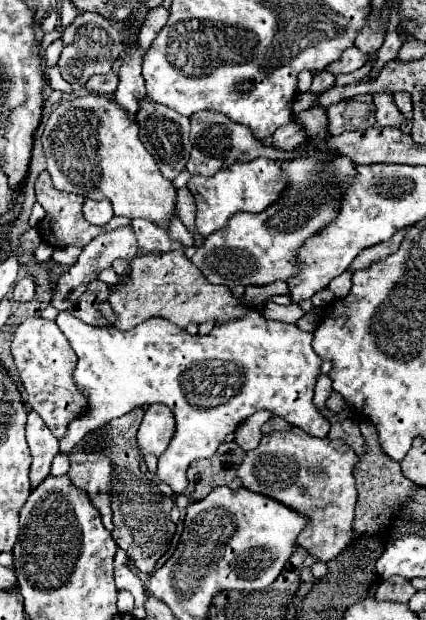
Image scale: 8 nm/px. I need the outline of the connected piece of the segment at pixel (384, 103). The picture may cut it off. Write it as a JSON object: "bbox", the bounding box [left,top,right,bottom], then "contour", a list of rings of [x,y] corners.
{"bbox":[374,93,408,127],"contour":[[[390,93],[374,95],[374,107],[376,107],[376,123],[380,127],[402,127],[408,123],[408,119],[394,105]]]}

